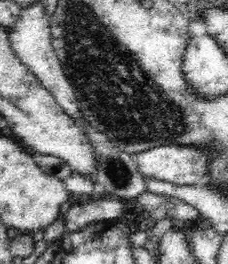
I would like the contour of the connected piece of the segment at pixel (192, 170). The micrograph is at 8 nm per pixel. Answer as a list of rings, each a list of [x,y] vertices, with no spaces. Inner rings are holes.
[[[176,144],[136,153],[136,170],[142,178],[156,178],[174,185],[202,185],[209,180],[206,150]]]

